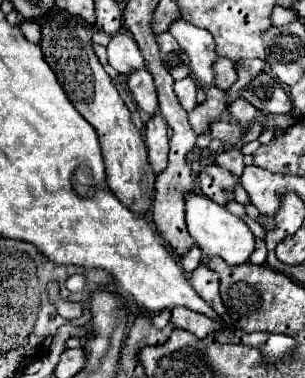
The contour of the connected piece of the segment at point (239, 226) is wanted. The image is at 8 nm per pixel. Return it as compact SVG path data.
M188 193L186 225L188 225L188 233L192 235L196 245L202 249L204 257L222 257L228 265L242 265L242 263L248 263L248 259L254 251L256 237L252 235L248 225L242 219L234 217L226 207L220 207L218 203L210 201L204 195Z

